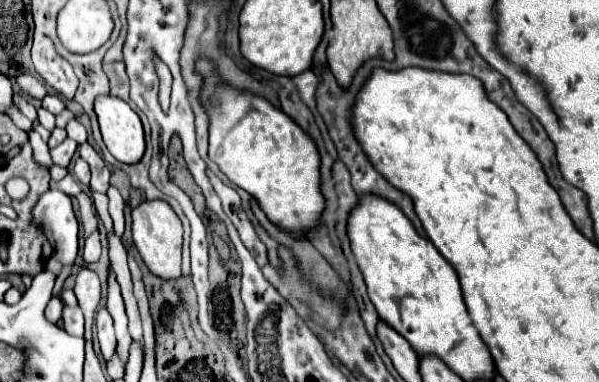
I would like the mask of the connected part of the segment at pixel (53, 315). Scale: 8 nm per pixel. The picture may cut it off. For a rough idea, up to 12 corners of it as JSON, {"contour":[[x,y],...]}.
{"contour":[[54,297],[48,303],[48,321],[58,323],[62,301]]}

